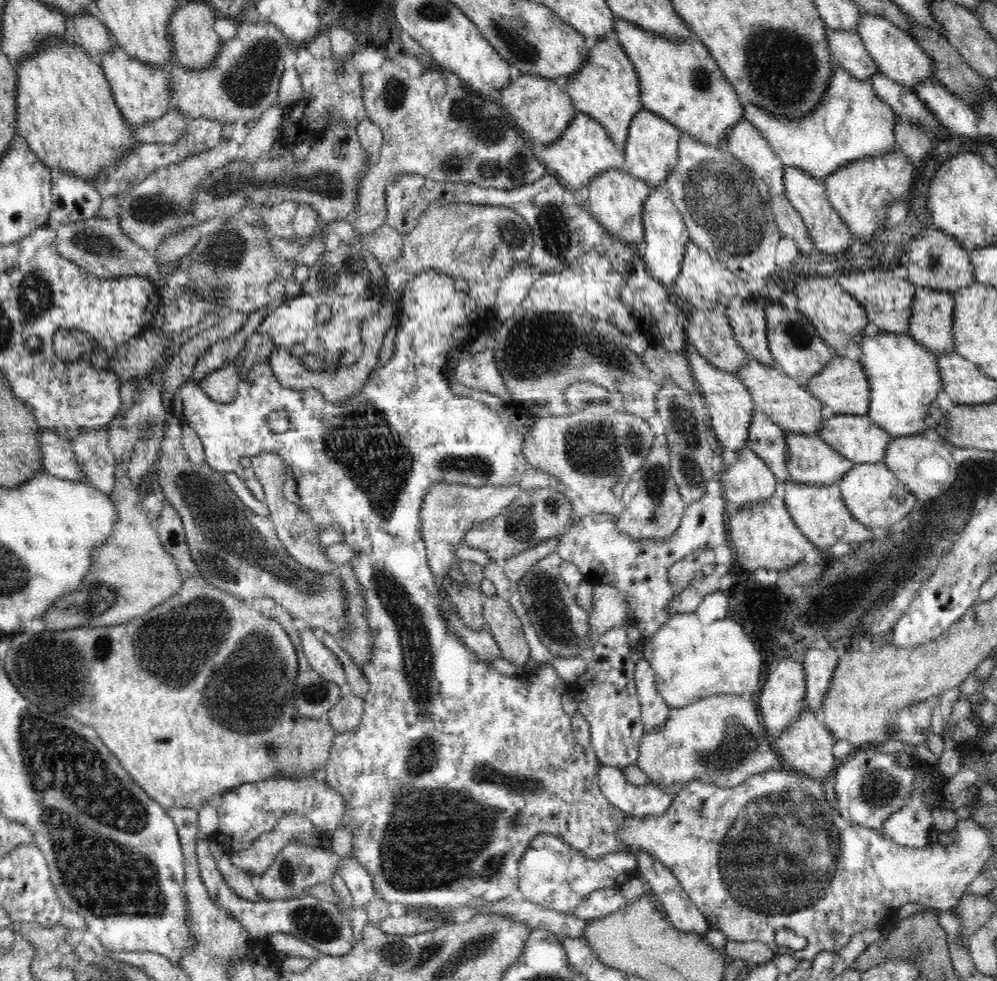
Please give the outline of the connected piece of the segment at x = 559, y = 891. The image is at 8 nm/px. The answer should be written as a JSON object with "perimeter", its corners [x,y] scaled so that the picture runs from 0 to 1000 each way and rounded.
{"perimeter":[[[542,850],[530,860],[522,882],[521,905],[528,918],[561,931],[576,932],[586,913],[602,905],[623,906],[634,893],[639,893],[640,878],[625,867],[606,873],[602,878],[592,878],[570,859],[554,850]]]}

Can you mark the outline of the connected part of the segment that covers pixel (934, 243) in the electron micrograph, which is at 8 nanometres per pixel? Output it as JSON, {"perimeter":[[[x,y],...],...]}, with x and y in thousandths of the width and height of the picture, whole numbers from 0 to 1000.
{"perimeter":[[[936,230],[923,236],[919,243],[915,243],[910,258],[913,262],[910,284],[920,293],[939,294],[955,299],[961,294],[979,287],[973,258],[964,253],[956,242],[947,235],[937,234]]]}

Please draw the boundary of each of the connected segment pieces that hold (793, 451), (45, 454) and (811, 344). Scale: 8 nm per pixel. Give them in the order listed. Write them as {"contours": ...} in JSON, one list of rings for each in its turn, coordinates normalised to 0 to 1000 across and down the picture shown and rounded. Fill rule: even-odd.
{"contours":[[[[788,439],[787,446],[790,483],[793,489],[800,493],[809,493],[810,495],[841,494],[841,491],[849,485],[857,473],[855,469],[851,469],[830,452],[827,452],[819,441],[802,442]]],[[[44,438],[40,440],[40,460],[42,460],[42,474],[45,479],[56,487],[74,489],[84,492],[82,474],[76,472],[74,456],[69,448],[58,444],[55,440]]],[[[776,310],[768,314],[768,328],[770,328],[770,356],[784,373],[782,377],[788,383],[808,393],[809,388],[818,384],[823,376],[837,364],[832,354],[822,345],[812,327],[800,316],[790,316],[784,310]]]]}

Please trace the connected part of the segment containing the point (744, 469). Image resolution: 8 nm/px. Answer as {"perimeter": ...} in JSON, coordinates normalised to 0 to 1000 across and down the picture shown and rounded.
{"perimeter":[[[742,457],[737,473],[727,475],[723,481],[728,524],[740,522],[746,514],[772,509],[780,499],[777,483],[752,457]]]}

